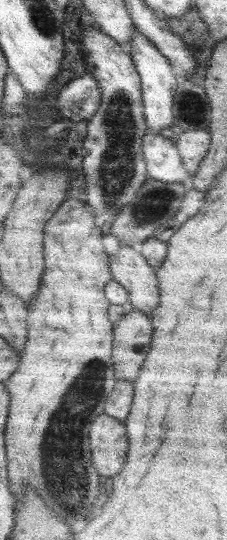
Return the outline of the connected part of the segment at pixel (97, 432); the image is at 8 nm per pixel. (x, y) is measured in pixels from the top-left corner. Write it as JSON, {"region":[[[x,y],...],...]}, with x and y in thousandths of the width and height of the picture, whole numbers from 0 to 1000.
{"region":[[[432,769],[388,798],[396,850],[432,880],[493,883],[529,872],[555,835],[546,791],[485,769]]]}

